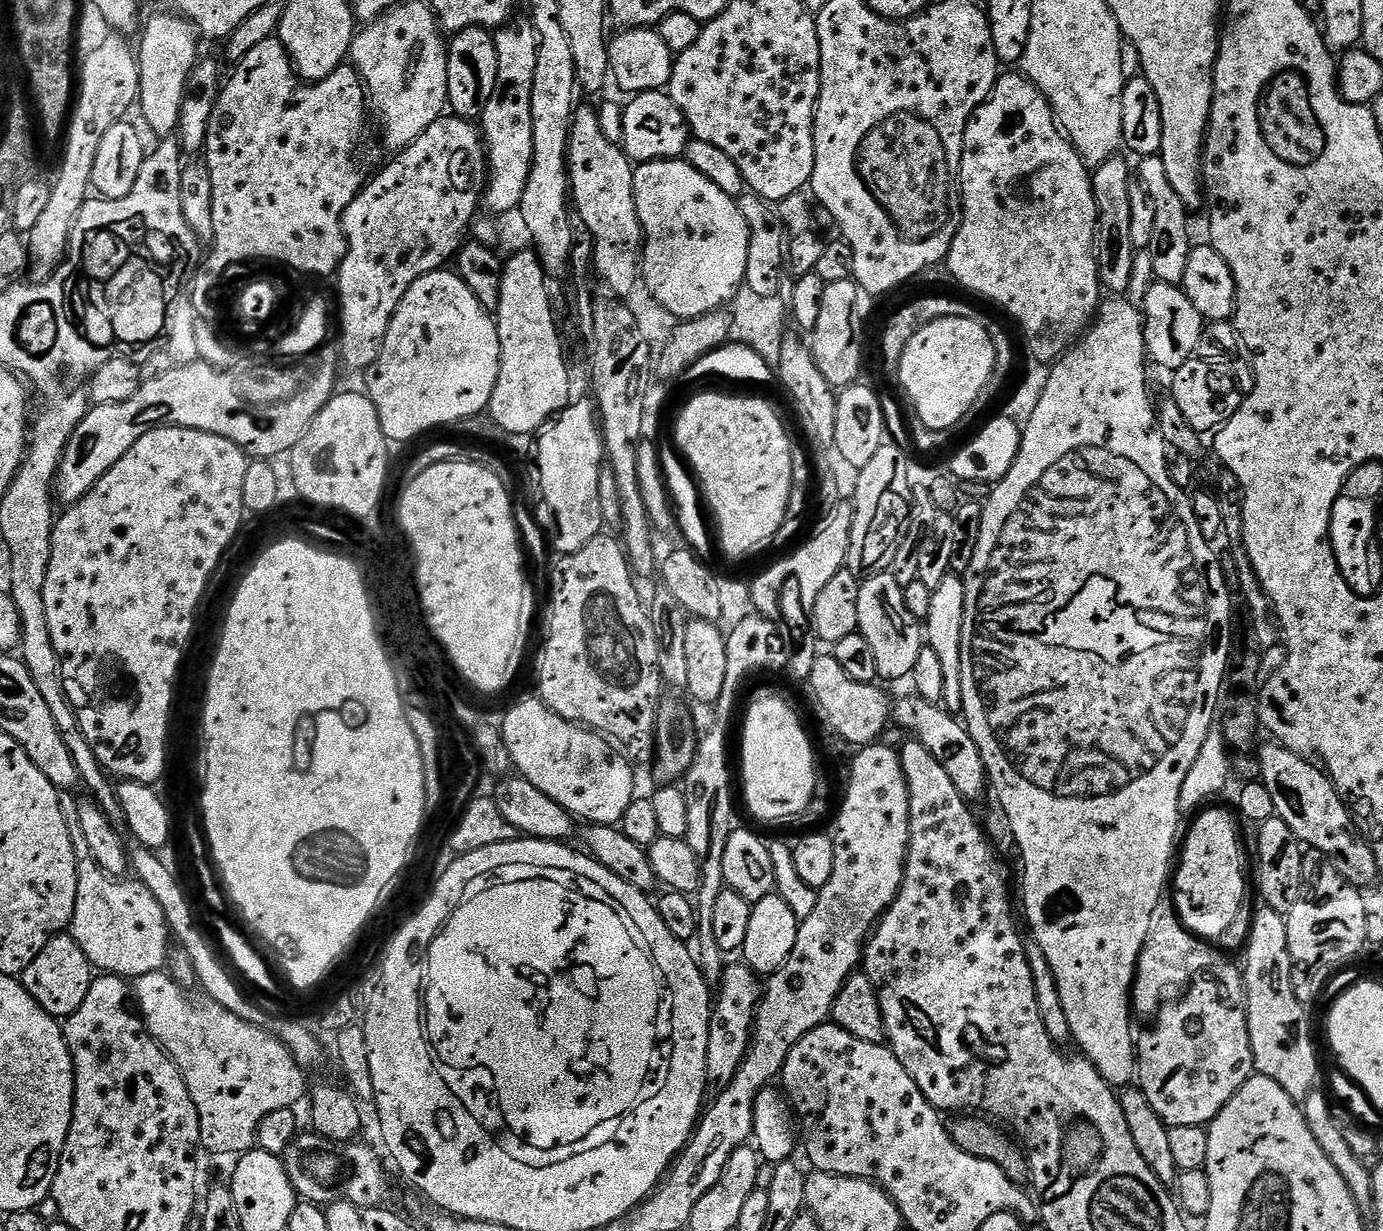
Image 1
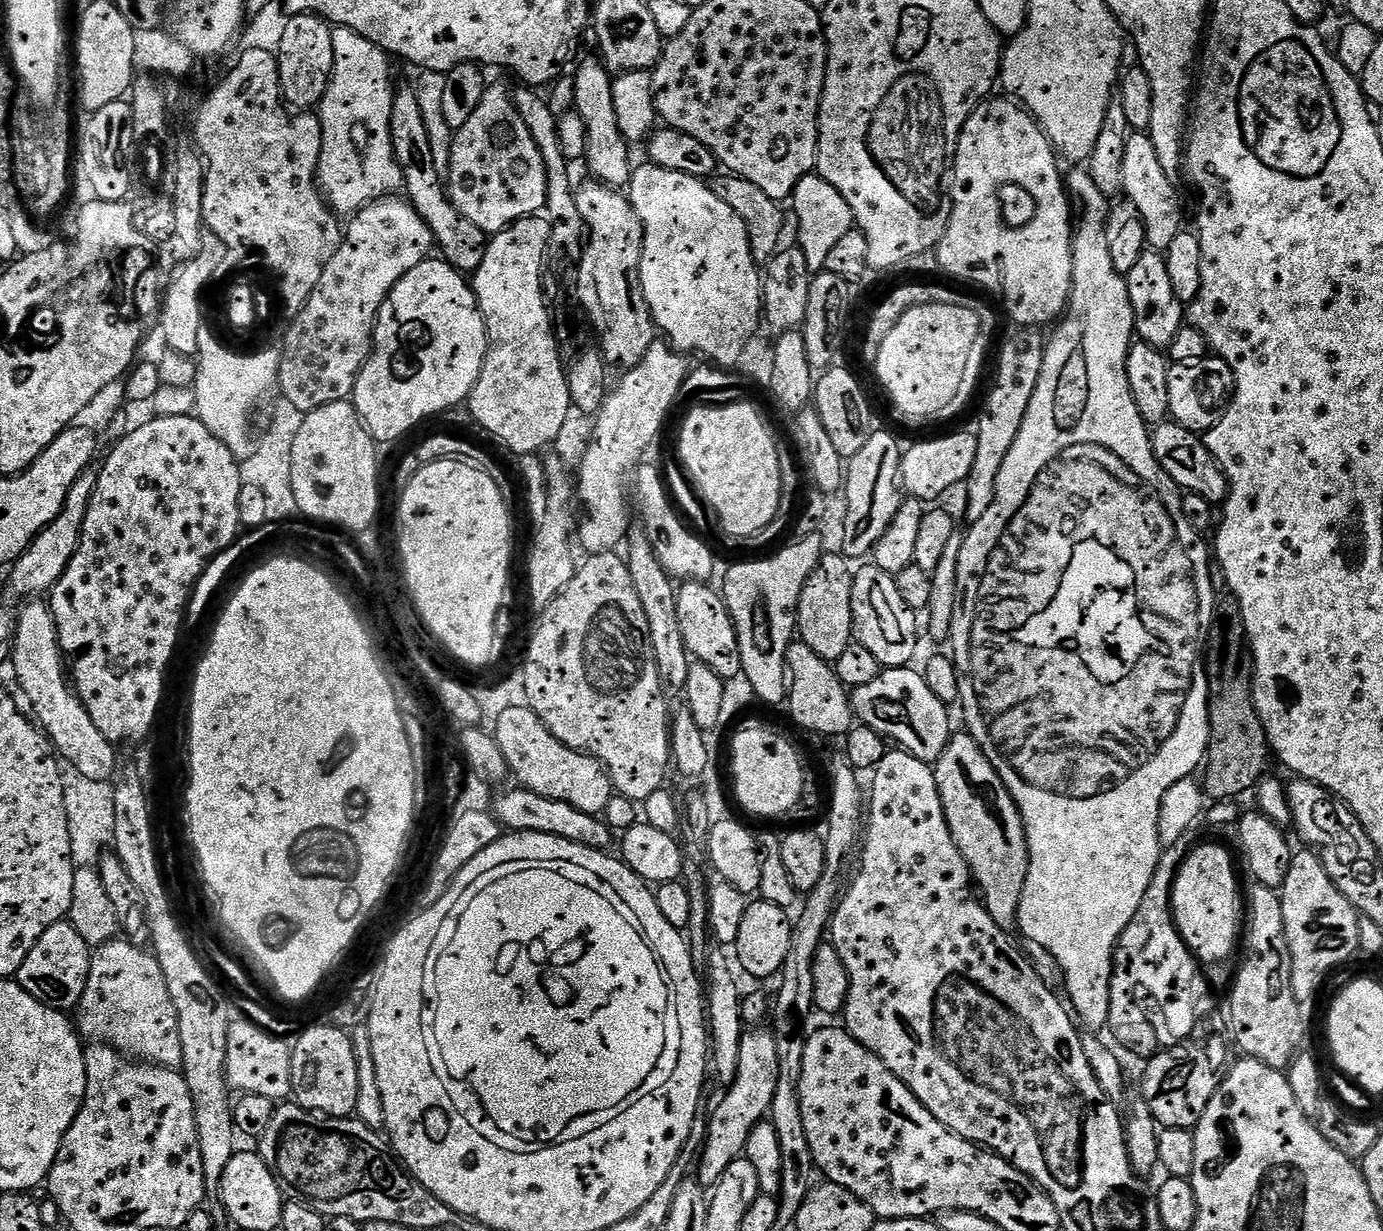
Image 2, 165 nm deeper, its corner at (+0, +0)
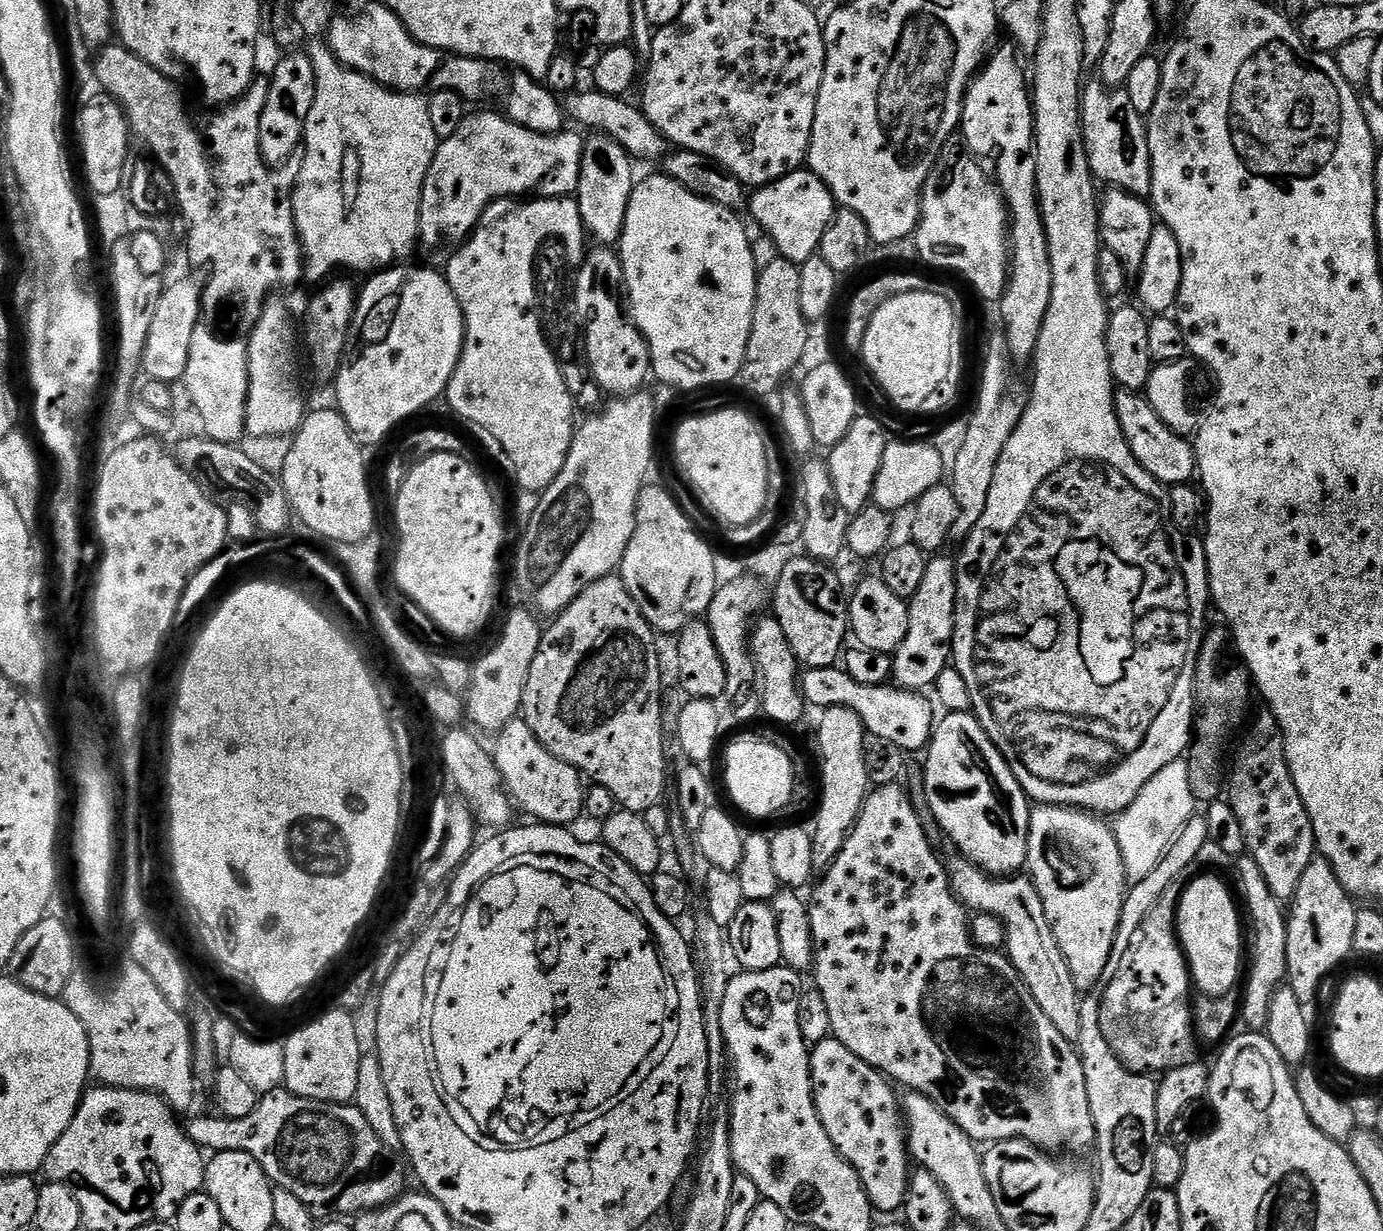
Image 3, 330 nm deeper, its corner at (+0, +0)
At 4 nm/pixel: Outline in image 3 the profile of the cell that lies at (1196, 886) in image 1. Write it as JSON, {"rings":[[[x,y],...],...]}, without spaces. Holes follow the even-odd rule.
{"rings":[[[1200,876],[1180,893],[1176,909],[1176,930],[1184,958],[1188,961],[1190,980],[1206,996],[1224,996],[1241,983],[1240,916],[1232,892],[1216,876]]]}

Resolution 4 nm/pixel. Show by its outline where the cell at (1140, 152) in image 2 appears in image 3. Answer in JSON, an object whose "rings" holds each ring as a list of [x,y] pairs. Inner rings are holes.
{"rings":[[[1089,79],[1080,97],[1080,122],[1084,130],[1084,149],[1088,165],[1097,181],[1141,198],[1152,191],[1152,163],[1148,145],[1148,125],[1145,117],[1134,110],[1126,90],[1110,90],[1099,79]]]}

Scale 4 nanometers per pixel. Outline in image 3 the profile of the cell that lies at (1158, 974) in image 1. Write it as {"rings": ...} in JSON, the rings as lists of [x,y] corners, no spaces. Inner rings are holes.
{"rings":[[[1180,876],[1175,878],[1174,882],[1172,882],[1169,886],[1169,889],[1166,890],[1164,894],[1160,897],[1160,901],[1157,902],[1156,905],[1145,916],[1145,920],[1142,922],[1140,926],[1135,930],[1133,938],[1130,939],[1129,949],[1126,950],[1126,954],[1123,955],[1122,964],[1118,968],[1118,972],[1114,975],[1112,981],[1106,984],[1106,987],[1103,989],[1102,995],[1100,997],[1100,1029],[1102,1030],[1102,1038],[1106,1038],[1106,1042],[1110,1046],[1110,1050],[1114,1050],[1116,1052],[1116,1056],[1120,1060],[1120,1065],[1124,1068],[1127,1068],[1130,1072],[1135,1072],[1137,1074],[1163,1074],[1169,1072],[1170,1070],[1174,1070],[1178,1066],[1186,1066],[1187,1064],[1197,1063],[1198,1056],[1196,1056],[1196,1044],[1198,1045],[1197,1037],[1194,1035],[1194,1008],[1190,1003],[1190,996],[1188,1000],[1188,988],[1190,989],[1190,973],[1188,970],[1188,961],[1184,958],[1184,949],[1180,946],[1180,938],[1176,930],[1176,909],[1180,903],[1180,893],[1184,891],[1186,887],[1186,880],[1184,876]]]}

